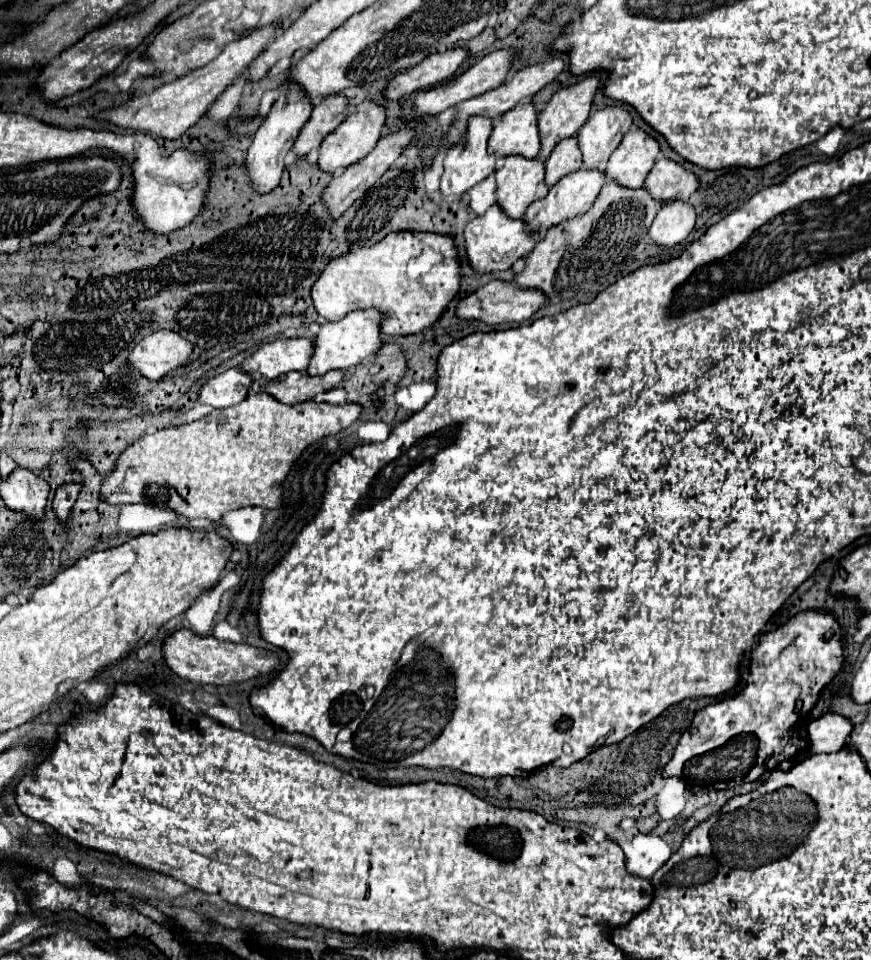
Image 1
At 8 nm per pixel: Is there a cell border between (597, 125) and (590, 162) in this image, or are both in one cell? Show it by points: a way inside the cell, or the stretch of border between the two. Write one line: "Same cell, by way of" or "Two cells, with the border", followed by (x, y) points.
Same cell, by way of (601, 151)

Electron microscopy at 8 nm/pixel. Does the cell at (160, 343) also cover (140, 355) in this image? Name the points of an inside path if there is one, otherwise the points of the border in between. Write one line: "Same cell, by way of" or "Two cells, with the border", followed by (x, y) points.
Same cell, by way of (153, 356)

